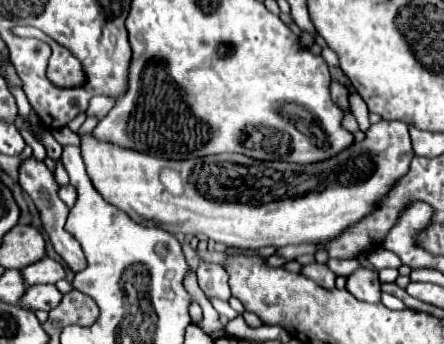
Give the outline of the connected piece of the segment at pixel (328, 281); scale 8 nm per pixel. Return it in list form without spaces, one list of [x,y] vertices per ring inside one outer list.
[[[318,262],[316,264],[308,264],[308,266],[304,266],[302,274],[312,278],[316,284],[320,284],[326,290],[336,288],[336,274],[332,270],[328,270],[328,266],[324,266],[324,264],[318,264]]]

